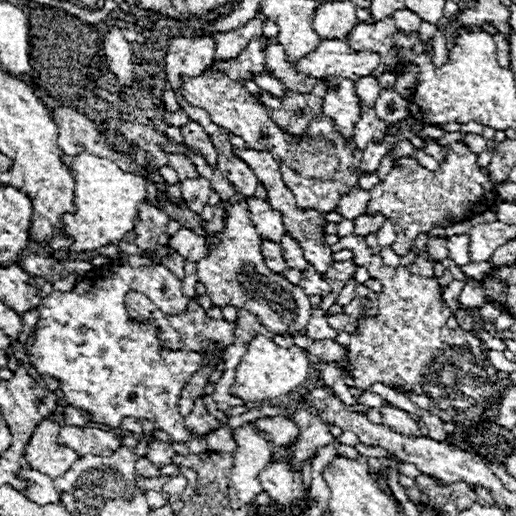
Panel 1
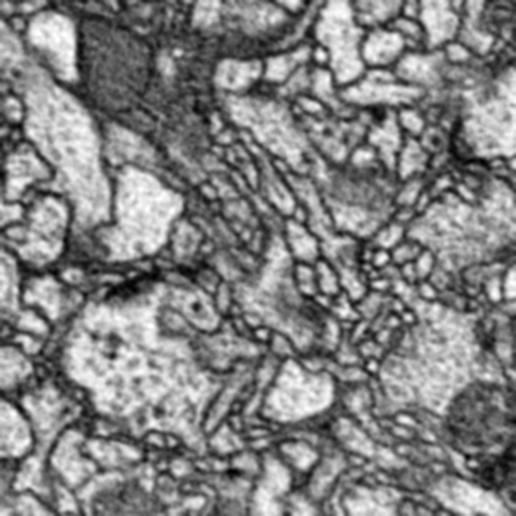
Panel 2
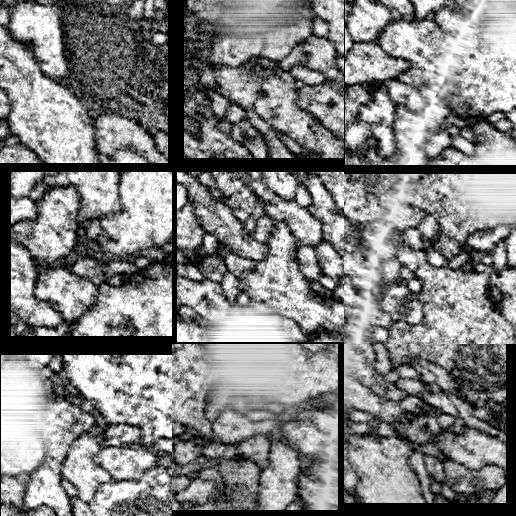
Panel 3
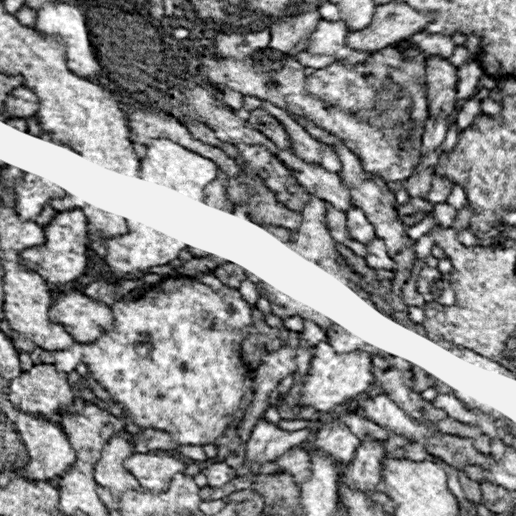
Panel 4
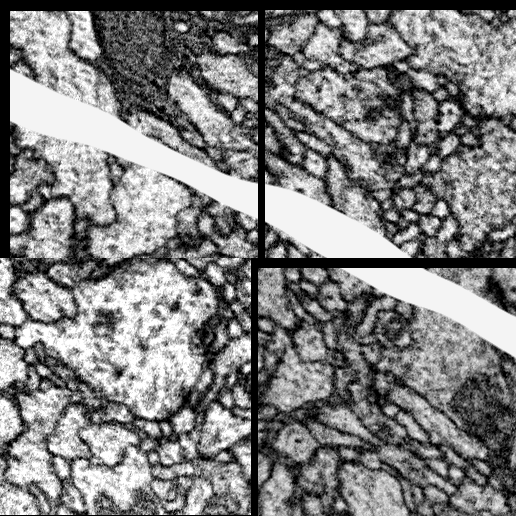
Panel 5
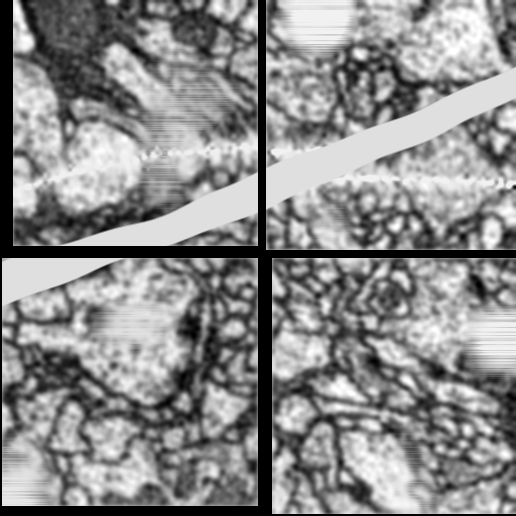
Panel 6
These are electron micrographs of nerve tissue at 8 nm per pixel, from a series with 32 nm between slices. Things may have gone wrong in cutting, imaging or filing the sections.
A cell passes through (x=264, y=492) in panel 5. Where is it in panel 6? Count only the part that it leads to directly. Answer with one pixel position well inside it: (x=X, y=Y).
(x=282, y=488)

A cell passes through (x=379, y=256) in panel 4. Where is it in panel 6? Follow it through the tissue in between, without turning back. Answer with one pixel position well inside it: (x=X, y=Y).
(x=323, y=269)

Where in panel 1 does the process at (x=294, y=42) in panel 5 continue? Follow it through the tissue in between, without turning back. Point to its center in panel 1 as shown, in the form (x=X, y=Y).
(x=229, y=44)

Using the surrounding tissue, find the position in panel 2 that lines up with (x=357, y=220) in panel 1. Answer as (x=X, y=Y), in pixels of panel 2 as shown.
(x=394, y=250)

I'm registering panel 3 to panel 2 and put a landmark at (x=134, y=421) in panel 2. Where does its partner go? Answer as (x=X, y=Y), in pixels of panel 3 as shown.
(x=145, y=429)

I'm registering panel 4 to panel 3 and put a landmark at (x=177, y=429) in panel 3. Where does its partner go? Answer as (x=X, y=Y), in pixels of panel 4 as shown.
(x=210, y=452)

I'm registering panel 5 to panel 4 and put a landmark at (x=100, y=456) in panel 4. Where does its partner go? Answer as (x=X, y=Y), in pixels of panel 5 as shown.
(x=53, y=426)

